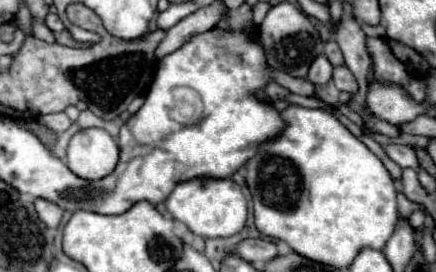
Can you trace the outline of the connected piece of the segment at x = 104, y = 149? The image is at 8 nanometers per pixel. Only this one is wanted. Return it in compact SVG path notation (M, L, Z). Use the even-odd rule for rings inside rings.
M90 127L70 139L66 163L82 179L102 179L114 171L118 153L118 145L108 131Z

